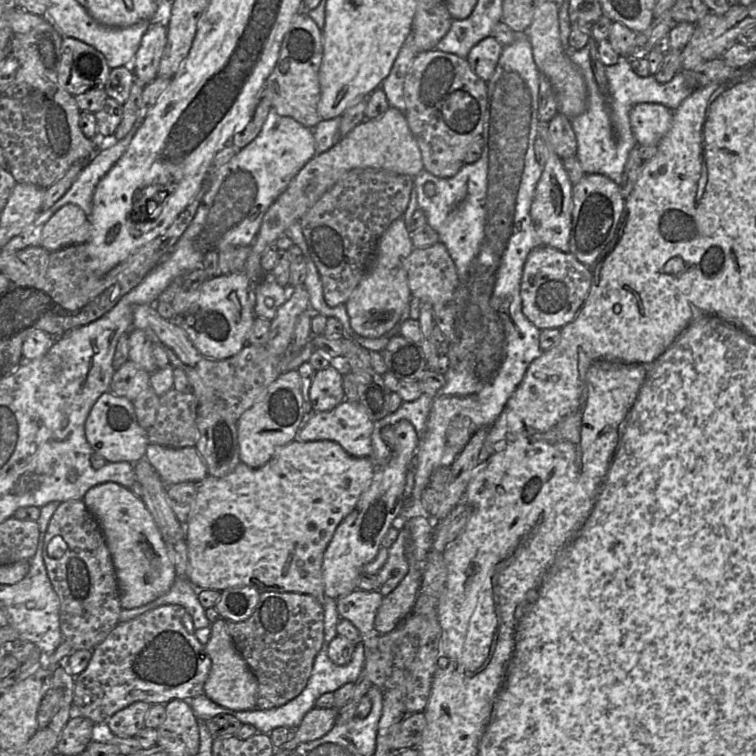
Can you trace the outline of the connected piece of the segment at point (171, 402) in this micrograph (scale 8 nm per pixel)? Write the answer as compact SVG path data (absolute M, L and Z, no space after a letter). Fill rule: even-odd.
M174 388L159 398L155 422L148 440L168 448L194 447L198 441L197 401L195 395Z

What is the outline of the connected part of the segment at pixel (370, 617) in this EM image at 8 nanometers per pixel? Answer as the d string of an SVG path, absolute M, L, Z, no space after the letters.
M356 589L336 600L340 618L349 620L362 637L374 630L374 621L383 596L379 591Z

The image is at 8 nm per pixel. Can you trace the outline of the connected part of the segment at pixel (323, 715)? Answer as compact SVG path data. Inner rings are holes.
M313 708L302 719L300 725L290 732L290 739L276 750L286 748L293 751L300 743L316 740L327 734L335 725L338 710L335 708Z

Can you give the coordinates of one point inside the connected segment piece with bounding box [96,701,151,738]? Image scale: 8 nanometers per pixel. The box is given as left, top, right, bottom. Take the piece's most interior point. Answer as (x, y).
(126, 723)

